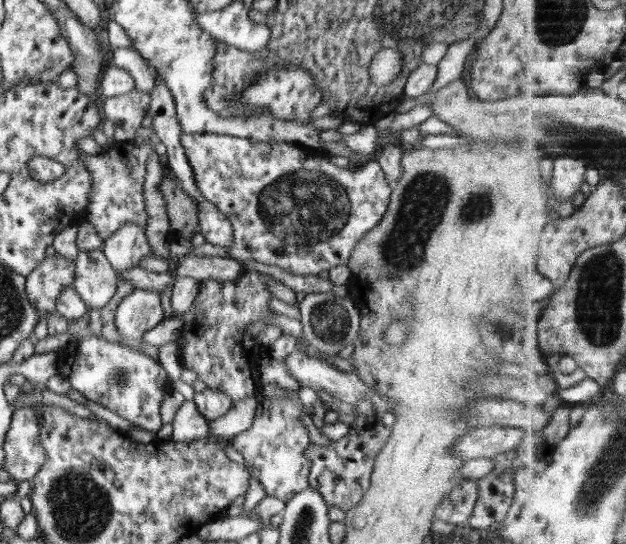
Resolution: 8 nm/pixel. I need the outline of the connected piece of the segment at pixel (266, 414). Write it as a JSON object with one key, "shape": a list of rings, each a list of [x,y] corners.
{"shape":[[[288,391],[287,400],[271,400],[258,393],[258,407],[252,426],[235,435],[228,442],[251,464],[250,476],[255,476],[263,484],[267,496],[289,501],[307,486],[311,461],[305,457],[305,450],[311,446],[309,431],[301,421],[303,412],[297,391]]]}

